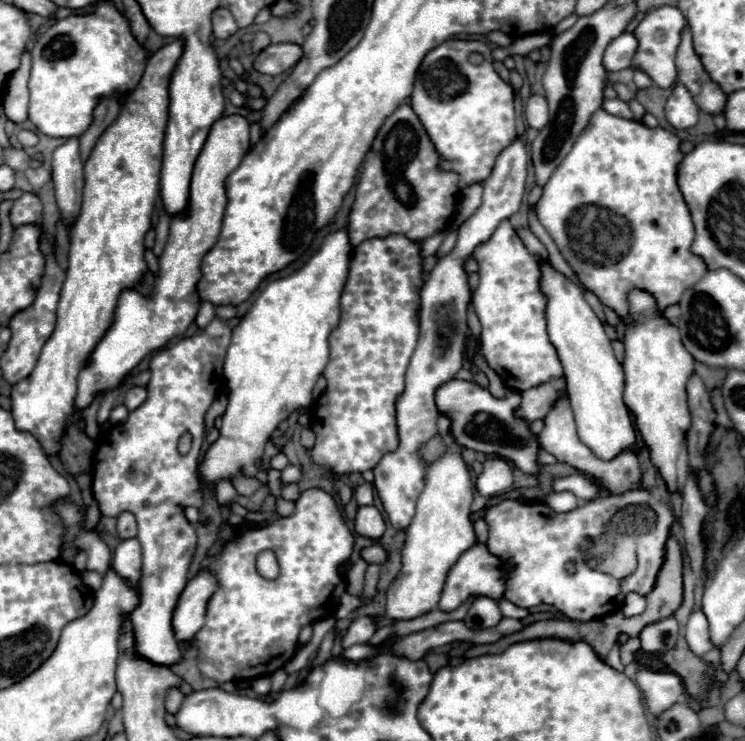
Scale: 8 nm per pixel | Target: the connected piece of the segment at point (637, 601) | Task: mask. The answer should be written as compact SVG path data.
M630 592L624 600L622 612L624 612L624 616L636 616L636 614L642 614L644 608L646 608L646 598L636 592Z

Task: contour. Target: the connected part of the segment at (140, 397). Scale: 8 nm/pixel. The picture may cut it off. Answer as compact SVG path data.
M136 386L136 388L132 388L132 390L128 390L128 392L126 392L124 406L126 406L128 410L136 410L136 406L140 406L140 404L144 402L144 398L146 398L146 396L148 396L148 394L146 394L146 388Z

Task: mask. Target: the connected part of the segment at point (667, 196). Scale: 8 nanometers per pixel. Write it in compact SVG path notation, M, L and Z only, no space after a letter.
M600 108L544 184L542 198L536 202L540 224L554 238L582 286L594 292L604 306L612 308L624 324L630 322L628 294L634 288L648 290L656 298L658 314L664 314L668 306L680 302L680 294L692 282L698 282L708 272L706 264L690 252L694 224L676 184L676 166L680 160L680 140L674 132L660 126L648 128L642 122L612 116Z

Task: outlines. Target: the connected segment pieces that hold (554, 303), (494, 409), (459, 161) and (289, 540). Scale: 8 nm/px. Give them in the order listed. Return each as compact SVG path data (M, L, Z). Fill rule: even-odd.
M540 258L538 264L540 264L540 292L546 296L548 336L550 336L552 346L558 352L560 364L564 368L564 378L568 378L566 392L568 392L568 398L570 398L570 404L574 410L578 436L598 458L610 460L616 454L620 454L622 450L634 448L634 442L636 442L636 432L634 432L634 426L630 420L630 412L628 412L626 404L622 402L622 392L624 392L622 364L616 360L616 356L612 352L612 344L604 332L602 322L596 318L596 314L584 300L582 288L576 282L572 282L570 278L566 278L564 274L560 274L546 258Z
M456 378L444 382L444 386L436 390L436 408L440 414L452 414L452 436L456 438L458 446L512 460L520 470L536 476L540 472L540 466L536 464L536 452L540 446L532 436L528 424L514 416L518 404L520 392L516 390L508 390L508 396L504 400L496 400L486 388Z
M446 40L438 48L432 48L416 74L412 92L412 110L416 110L430 140L444 158L442 168L460 174L460 188L484 182L496 156L516 138L512 86L504 84L492 68L492 56L488 44L480 40ZM472 52L484 54L482 64L472 64L468 56Z
M306 490L296 500L296 510L288 518L280 518L268 528L246 526L240 530L240 536L226 544L220 556L206 558L202 566L210 566L220 582L218 592L208 602L206 624L194 636L196 646L200 646L198 668L208 678L218 682L228 682L234 678L256 678L272 672L272 662L276 656L276 670L282 668L298 648L298 632L302 626L316 622L318 618L330 616L338 608L338 600L346 590L344 578L338 574L338 566L344 564L352 554L352 532L342 522L342 516L330 496L322 490ZM262 550L274 550L280 564L280 576L276 580L266 580L256 570L256 556Z

